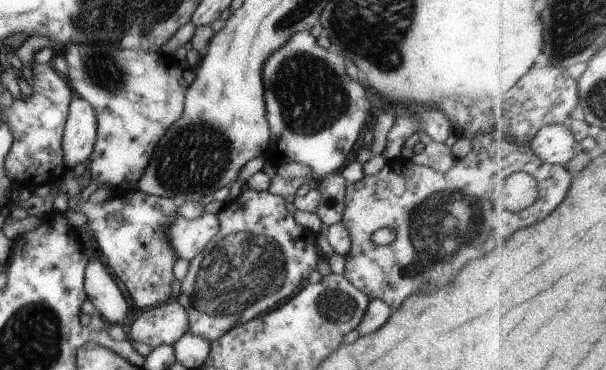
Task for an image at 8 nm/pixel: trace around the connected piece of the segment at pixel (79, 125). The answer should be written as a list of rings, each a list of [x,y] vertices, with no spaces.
[[[73,94],[62,131],[61,150],[67,170],[89,159],[96,138],[95,110],[83,98]]]

